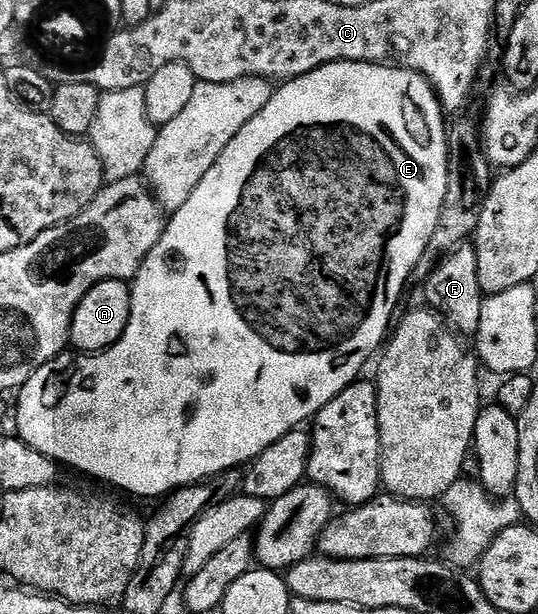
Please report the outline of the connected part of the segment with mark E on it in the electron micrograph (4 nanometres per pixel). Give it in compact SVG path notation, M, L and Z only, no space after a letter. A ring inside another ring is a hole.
M341 59L339 63L329 63L320 69L312 69L312 73L304 73L300 77L283 82L275 90L268 105L264 105L264 109L260 113L256 113L256 117L252 117L252 121L248 121L248 125L244 125L244 129L240 129L240 133L236 133L236 137L232 137L232 141L228 141L228 149L224 149L224 153L220 153L220 157L216 157L216 165L212 165L212 169L208 169L208 173L204 173L200 185L196 185L196 189L192 189L192 197L188 197L188 201L184 201L184 205L180 205L180 209L169 216L166 232L160 237L156 249L152 249L152 253L148 253L144 265L132 280L130 324L120 337L120 341L116 341L116 345L112 345L106 351L58 355L40 369L36 369L36 373L32 373L32 377L17 392L17 434L29 447L34 447L40 453L44 453L63 468L75 467L76 470L83 471L84 474L91 475L94 479L103 479L104 482L111 483L112 486L119 487L120 490L127 491L130 495L139 495L142 499L154 499L157 495L166 497L181 488L192 487L203 481L225 476L238 469L238 466L241 468L243 465L253 463L257 455L264 453L264 449L268 449L268 445L280 441L280 437L284 437L284 433L309 424L318 411L324 409L324 405L328 405L328 401L332 401L332 397L339 395L345 387L349 387L361 376L358 374L365 369L366 362L374 354L375 358L379 354L380 348L387 342L388 332L395 322L394 310L397 309L398 302L402 299L402 290L405 289L406 282L411 282L420 257L424 257L424 249L428 249L428 241L432 241L432 233L436 233L436 225L440 221L440 209L444 205L444 193L448 193L448 173L450 172L448 120L445 119L447 116L444 114L443 105L438 99L438 93L434 90L433 83L425 79L420 72L411 71L408 67L386 66L385 62L357 63Z

